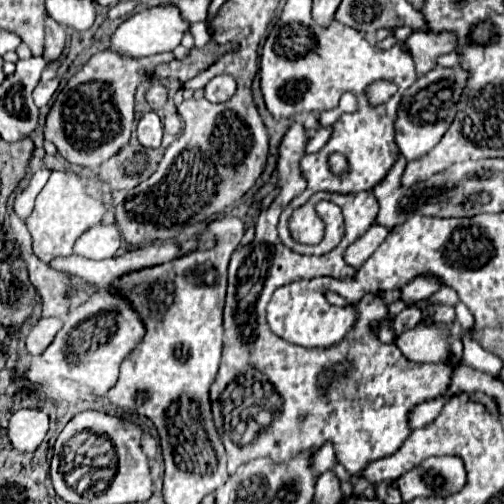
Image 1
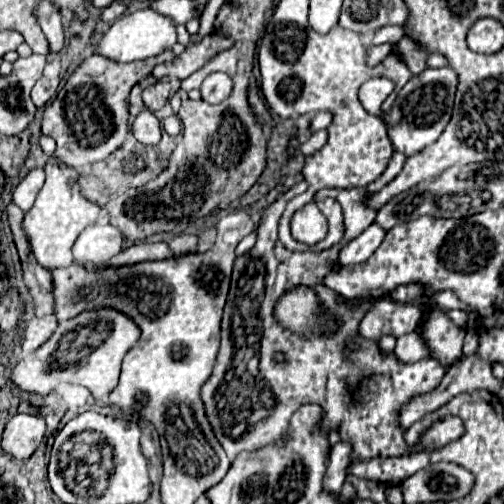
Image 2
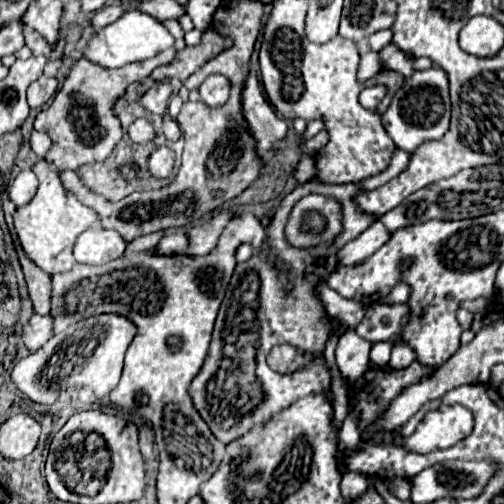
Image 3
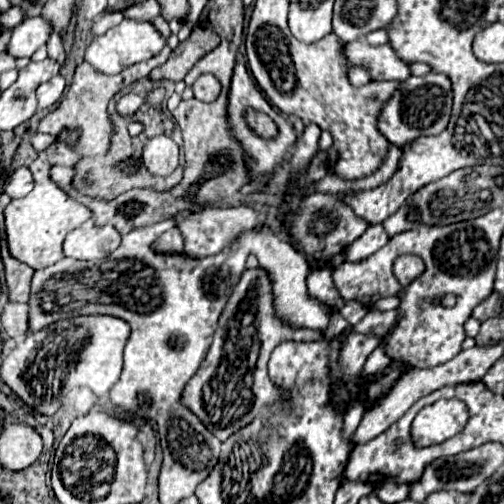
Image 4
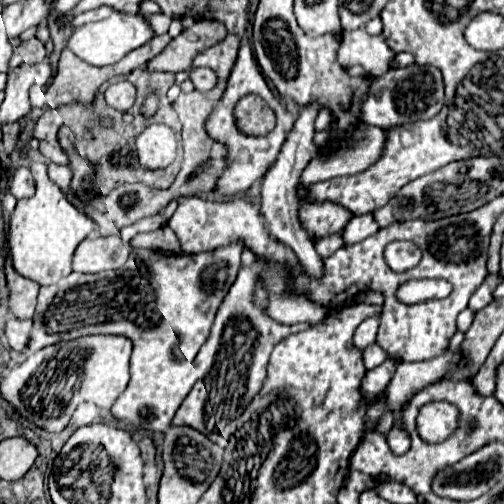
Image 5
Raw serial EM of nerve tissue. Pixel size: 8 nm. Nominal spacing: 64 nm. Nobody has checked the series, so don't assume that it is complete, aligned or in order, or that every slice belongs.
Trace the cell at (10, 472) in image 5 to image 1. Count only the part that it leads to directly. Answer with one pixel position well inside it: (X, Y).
(28, 428)

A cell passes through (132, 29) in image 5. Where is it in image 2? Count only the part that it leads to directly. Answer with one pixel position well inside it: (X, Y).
(142, 35)

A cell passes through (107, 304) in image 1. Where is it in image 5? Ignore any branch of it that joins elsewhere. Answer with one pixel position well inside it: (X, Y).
(46, 388)

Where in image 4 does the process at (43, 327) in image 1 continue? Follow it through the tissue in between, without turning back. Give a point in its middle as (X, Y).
(15, 317)

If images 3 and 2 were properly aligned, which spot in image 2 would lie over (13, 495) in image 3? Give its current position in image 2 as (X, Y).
(15, 499)

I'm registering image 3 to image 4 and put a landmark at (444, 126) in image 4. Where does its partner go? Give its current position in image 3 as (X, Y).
(444, 124)

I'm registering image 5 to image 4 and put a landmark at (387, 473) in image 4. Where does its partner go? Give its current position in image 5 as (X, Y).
(387, 472)

